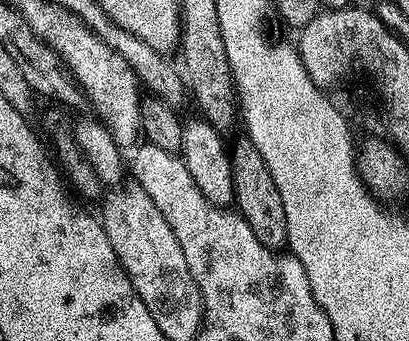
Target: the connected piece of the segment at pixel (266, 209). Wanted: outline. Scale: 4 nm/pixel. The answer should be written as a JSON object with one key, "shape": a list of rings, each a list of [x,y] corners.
{"shape":[[[240,138],[229,151],[235,191],[234,207],[243,221],[251,227],[253,234],[257,234],[257,242],[261,242],[261,246],[272,250],[282,249],[287,243],[285,206],[281,202],[280,192],[277,191],[277,182],[273,182],[273,174],[269,174],[265,158],[261,158],[261,150],[257,150],[251,140]]]}

